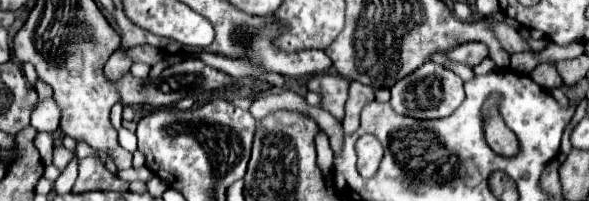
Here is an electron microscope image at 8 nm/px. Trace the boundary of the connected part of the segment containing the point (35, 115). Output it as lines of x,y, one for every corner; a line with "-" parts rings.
52,98
46,100
38,100
34,110
32,110
32,126
38,132
56,132
58,130
58,118
60,118
60,110
56,106
56,102

